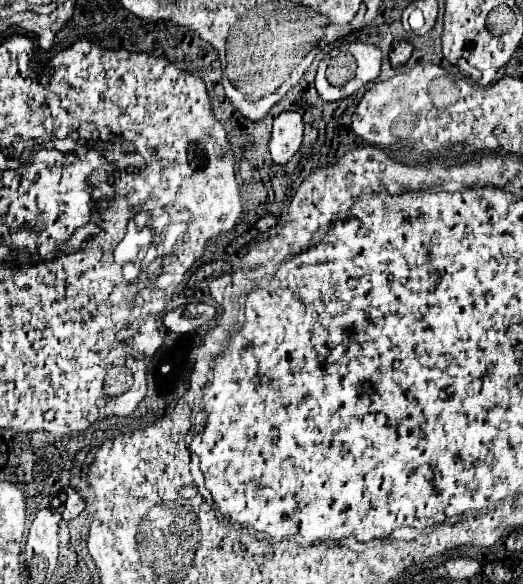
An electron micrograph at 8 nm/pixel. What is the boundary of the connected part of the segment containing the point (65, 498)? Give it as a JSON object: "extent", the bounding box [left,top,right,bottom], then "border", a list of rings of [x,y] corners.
{"extent":[55,488,85,520],"border":[[[63,488],[57,496],[55,496],[55,506],[63,508],[63,520],[73,520],[83,508],[85,508],[85,500],[79,496],[77,490],[73,488]]]}

